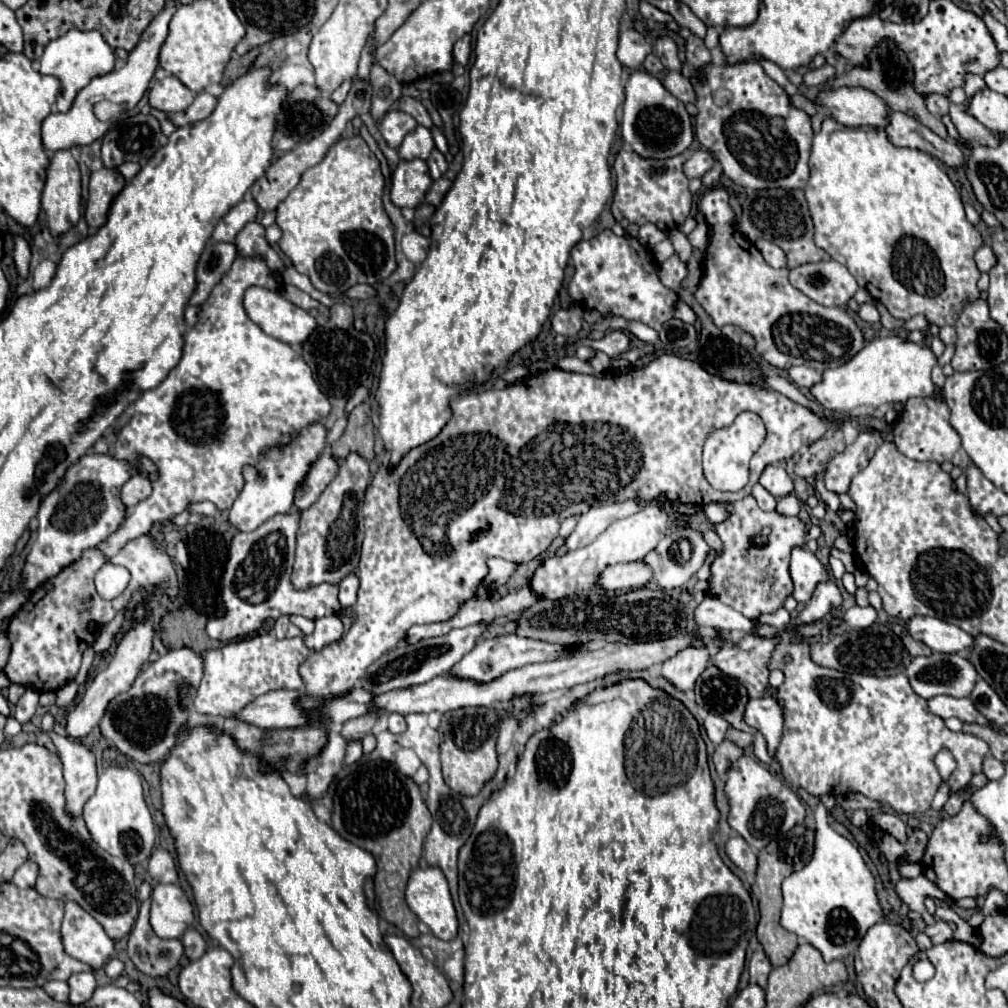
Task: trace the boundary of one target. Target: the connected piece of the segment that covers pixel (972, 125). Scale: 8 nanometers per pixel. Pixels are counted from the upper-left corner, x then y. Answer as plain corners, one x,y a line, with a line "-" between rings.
967,97
965,103
961,103
961,105
951,103
951,107
949,107
949,117
955,123
959,135
973,141
973,143
977,143
977,145
999,145
999,141
1003,137
999,133
987,129
985,125
981,125
979,121
975,121
975,117
971,117
967,113
969,101
971,101
971,97

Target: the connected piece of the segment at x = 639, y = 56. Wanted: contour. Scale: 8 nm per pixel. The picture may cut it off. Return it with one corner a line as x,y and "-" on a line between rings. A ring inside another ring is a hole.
627,29
619,35
617,59
629,69
641,69
645,57
651,53
651,45
635,29

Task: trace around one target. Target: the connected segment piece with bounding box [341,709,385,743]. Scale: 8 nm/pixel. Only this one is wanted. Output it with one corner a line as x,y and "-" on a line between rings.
375,709
375,713
365,713
363,717
355,717
351,721
345,721
341,725
341,735
347,743
351,741
361,741
365,735
373,733
373,725
377,723
377,719
385,715
383,709

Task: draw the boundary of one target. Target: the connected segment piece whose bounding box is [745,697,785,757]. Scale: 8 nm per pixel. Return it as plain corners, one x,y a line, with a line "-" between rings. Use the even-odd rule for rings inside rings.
773,697
765,699
749,699
745,709
745,721
747,725
755,727
763,737
767,739
767,751
771,757
775,757
777,745
781,741
783,731
783,709

